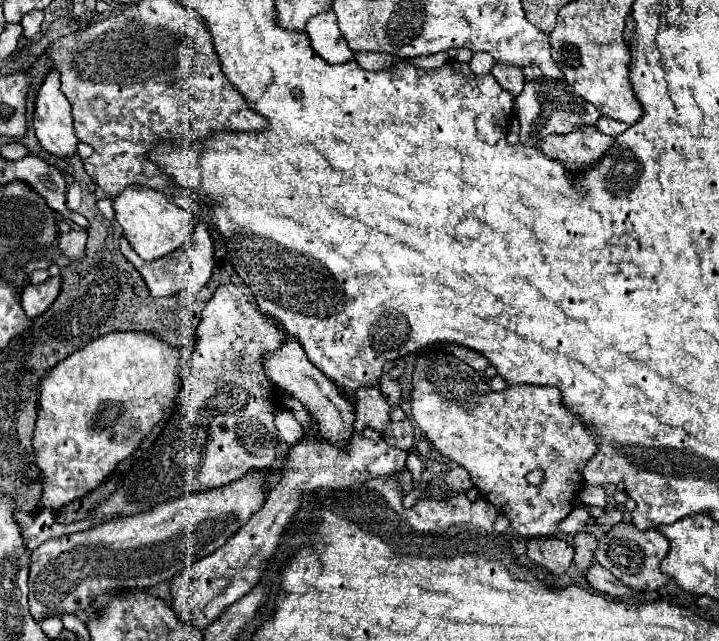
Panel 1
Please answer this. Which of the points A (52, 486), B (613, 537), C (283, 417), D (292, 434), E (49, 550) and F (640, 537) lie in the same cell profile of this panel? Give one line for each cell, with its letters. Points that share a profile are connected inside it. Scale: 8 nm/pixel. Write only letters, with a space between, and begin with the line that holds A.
A
B F
C D
E

